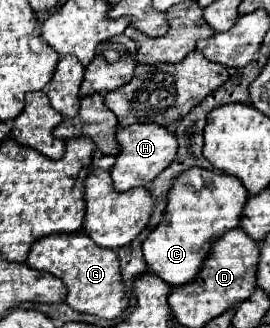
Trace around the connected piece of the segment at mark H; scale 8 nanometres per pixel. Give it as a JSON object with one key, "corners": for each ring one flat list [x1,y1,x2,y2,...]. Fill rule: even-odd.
{"corners":[[139,123,139,125,123,127,117,131,117,141,121,145,121,153,117,155,117,163,111,169,113,185,117,191,129,191,139,185,149,185,161,171,165,171,173,163,177,155,175,131,155,123]]}

